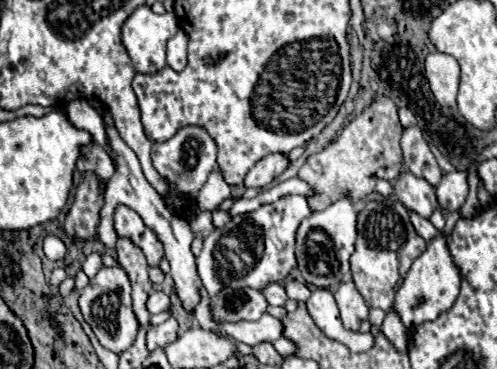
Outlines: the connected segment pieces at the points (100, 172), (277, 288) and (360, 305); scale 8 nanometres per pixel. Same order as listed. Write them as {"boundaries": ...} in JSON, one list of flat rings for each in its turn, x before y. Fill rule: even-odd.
{"boundaries":[[[92,141,92,145,88,145,88,149,84,149,84,157,80,157,80,161,76,161,76,169,80,173,94,171,102,183,106,183,114,173,110,155,104,149,100,149,100,145,96,145,96,141]],[[280,283,268,285,266,289,262,289,262,293,264,293,264,297,268,299,270,305,282,305,284,307,286,301,288,301,288,295,284,291,284,285,280,285]],[[352,281,342,283,340,289,334,293,334,297,336,297,338,309,340,309,340,317,342,317,344,327,350,331,358,331,360,323,364,319,368,319,368,305,364,303,356,285]]]}

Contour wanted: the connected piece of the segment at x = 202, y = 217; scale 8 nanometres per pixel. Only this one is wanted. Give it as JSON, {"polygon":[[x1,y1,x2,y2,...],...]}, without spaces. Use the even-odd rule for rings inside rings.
{"polygon":[[202,211,196,215,196,219,190,223,194,233,206,233,206,231,214,231,214,223,212,223,212,213,210,211]]}

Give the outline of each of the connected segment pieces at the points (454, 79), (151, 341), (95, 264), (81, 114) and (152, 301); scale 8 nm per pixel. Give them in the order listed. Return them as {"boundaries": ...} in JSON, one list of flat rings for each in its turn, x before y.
{"boundaries":[[[434,51,426,57,426,79,436,101,442,107,456,105,458,81,460,81,460,67,452,55]],[[170,317,162,325,148,329,146,343,148,343,148,349,154,351,156,347,166,347,168,343,176,341,176,337,178,337,178,323,176,323,174,317]],[[92,253,86,257,86,261,82,263,82,271,92,279,100,269,104,269,104,263,102,263,102,257,98,253]],[[84,99,70,101,66,107,66,115,68,115,68,121,72,121,72,125,76,129,84,129,84,131,92,133,92,137,100,145,106,147,106,131,104,131,102,117]],[[152,291,148,297,148,311,150,313,162,313,170,309,170,299,162,291]]]}

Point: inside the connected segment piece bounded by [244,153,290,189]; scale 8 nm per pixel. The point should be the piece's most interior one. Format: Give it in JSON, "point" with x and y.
{"point":[264,171]}

